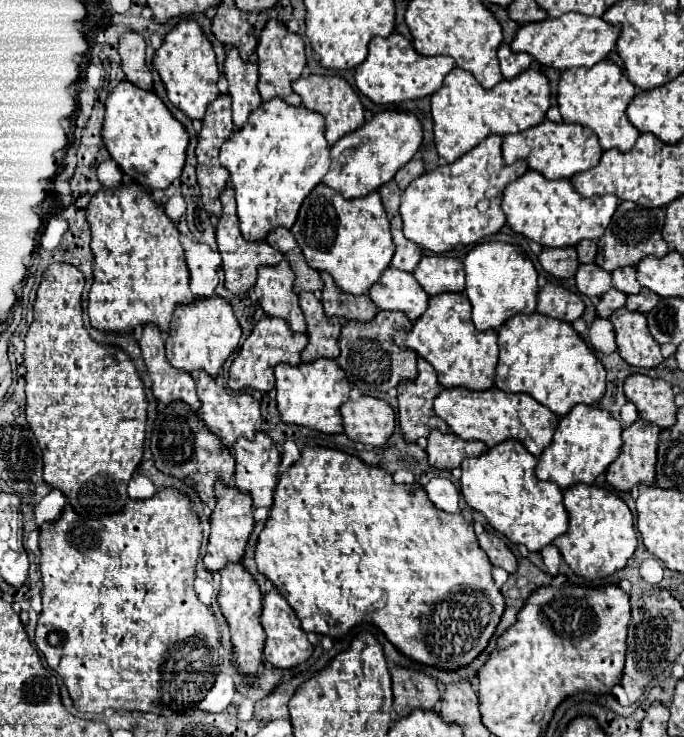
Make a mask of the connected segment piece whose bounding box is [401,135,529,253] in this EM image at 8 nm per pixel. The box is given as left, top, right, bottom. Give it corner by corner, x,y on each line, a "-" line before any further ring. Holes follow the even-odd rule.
489,135
455,163
441,165
429,173
415,177
409,183
401,195
403,233
407,239
433,253
445,253
455,245
479,243
505,225
505,213
501,209
503,189
511,181
519,179
529,169
529,165
523,159
507,165
501,157
501,139
501,135
-
481,199
489,199
489,209
483,213
477,209
477,203

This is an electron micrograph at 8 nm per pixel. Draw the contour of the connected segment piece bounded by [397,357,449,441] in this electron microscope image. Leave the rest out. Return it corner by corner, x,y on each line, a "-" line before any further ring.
423,357
417,359
417,377
397,385
399,399
399,425
407,441
427,437
431,429
449,433
449,427
433,411
433,399
439,395
439,381
431,363

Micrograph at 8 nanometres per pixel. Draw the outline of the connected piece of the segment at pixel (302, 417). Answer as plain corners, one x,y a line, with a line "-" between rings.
319,357
311,363
299,363
299,365
279,363
275,367
275,379
277,379
275,383
277,407
285,423
305,425
323,433
343,433
339,407
349,399
351,385
335,359

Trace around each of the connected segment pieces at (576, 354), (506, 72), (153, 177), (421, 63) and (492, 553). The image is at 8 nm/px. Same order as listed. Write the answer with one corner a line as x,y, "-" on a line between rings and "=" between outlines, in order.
537,311
531,315
517,313
509,321
505,321
497,333
499,333
499,363
497,363
495,387
507,393
527,393
559,417
567,415
571,407
577,403
593,405
603,397
605,369
601,361
595,357
595,351
581,339
581,335
571,327
571,323
547,315
539,315
=
501,43
499,63
501,63
501,73
505,79
511,79
517,73
529,69
531,61
533,61
533,57
527,57
527,53
515,53
507,43
=
123,79
105,103
105,123
103,123
103,143
113,157
113,161
131,179
145,183
149,189
167,189
175,181
185,165
185,151
189,145
189,135
185,127
173,117
167,105
153,91
139,89
131,81
=
393,31
389,37
371,39
367,59
355,69
355,85
373,103
397,105
407,99
419,99
419,97
433,95
443,85
445,75
453,67
455,67
453,57
423,57
413,49
409,39
=
483,531
481,535
477,535
479,545
483,547
483,551
487,553
489,561
497,567
503,567
507,573
515,573
517,569
517,559
511,553
511,549
503,543
503,539
499,539
495,533
491,531

